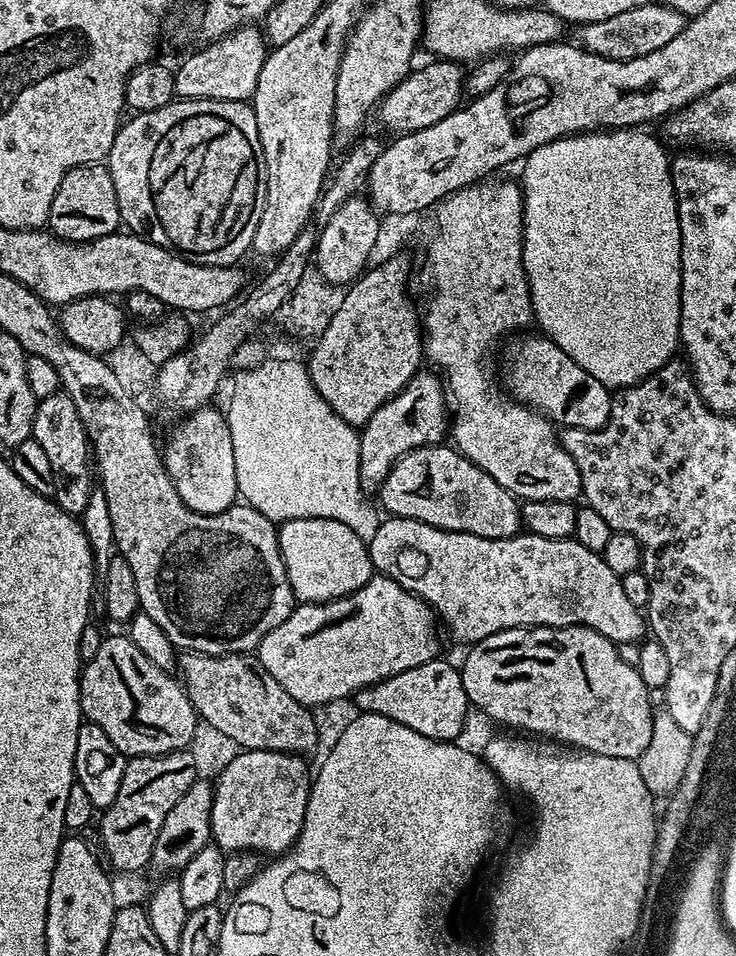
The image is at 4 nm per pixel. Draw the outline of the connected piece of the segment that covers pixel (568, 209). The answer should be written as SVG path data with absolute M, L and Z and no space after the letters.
M639 127L597 130L587 134L563 136L560 140L538 146L522 161L524 173L518 176L524 194L524 241L522 260L532 299L532 315L540 323L539 331L548 336L559 348L566 350L586 374L598 378L609 390L628 388L645 380L677 355L680 344L680 219L672 181L672 161L667 152L648 130Z

